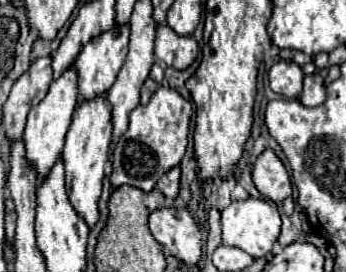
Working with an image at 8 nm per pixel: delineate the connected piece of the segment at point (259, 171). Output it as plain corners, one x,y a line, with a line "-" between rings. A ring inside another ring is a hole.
266,148
254,162
252,180
258,188
258,192
276,204
280,204
284,198
288,198
292,194
292,184
290,184
288,172
272,148

